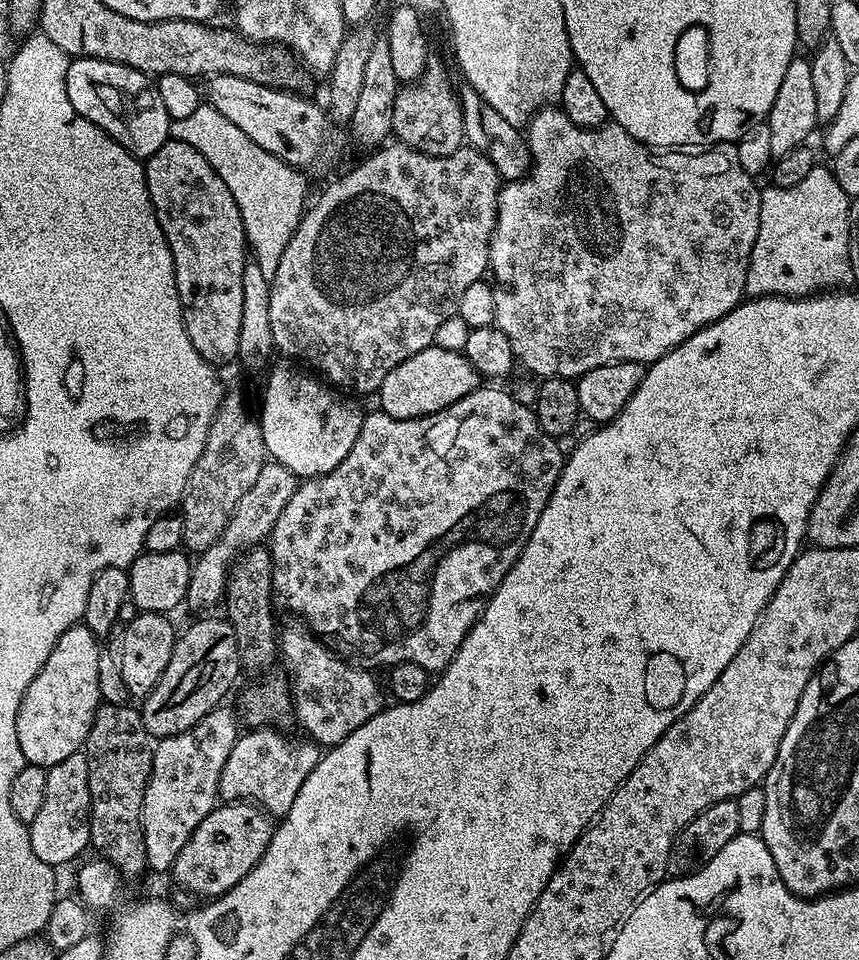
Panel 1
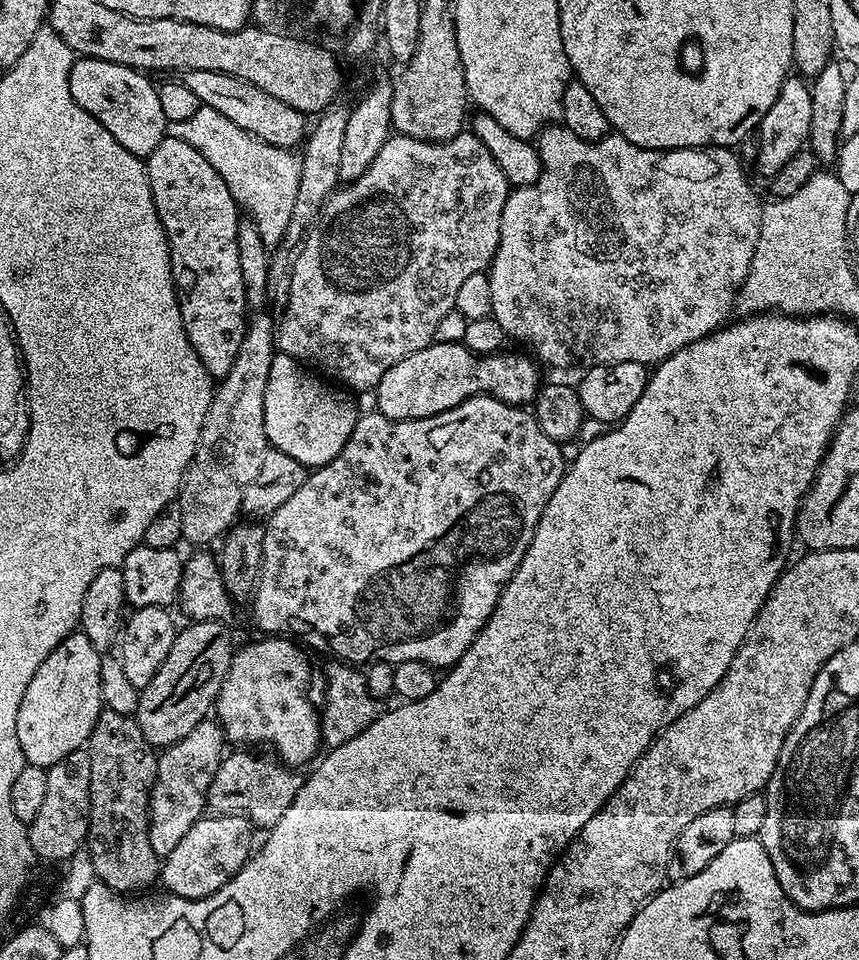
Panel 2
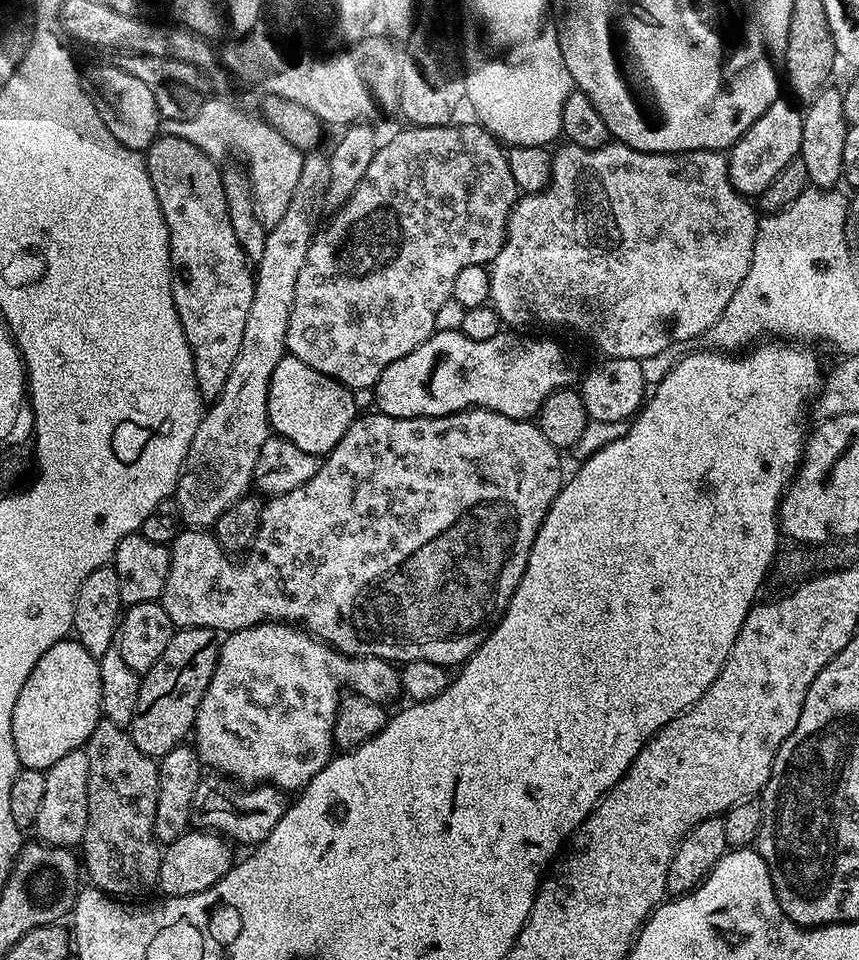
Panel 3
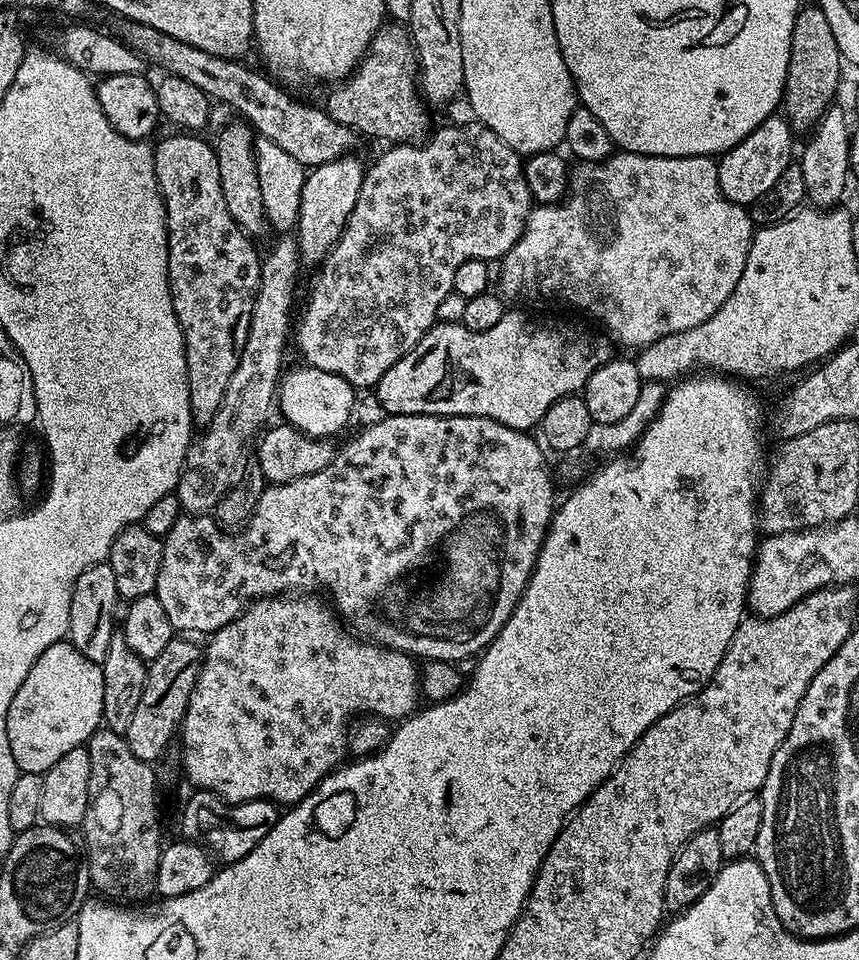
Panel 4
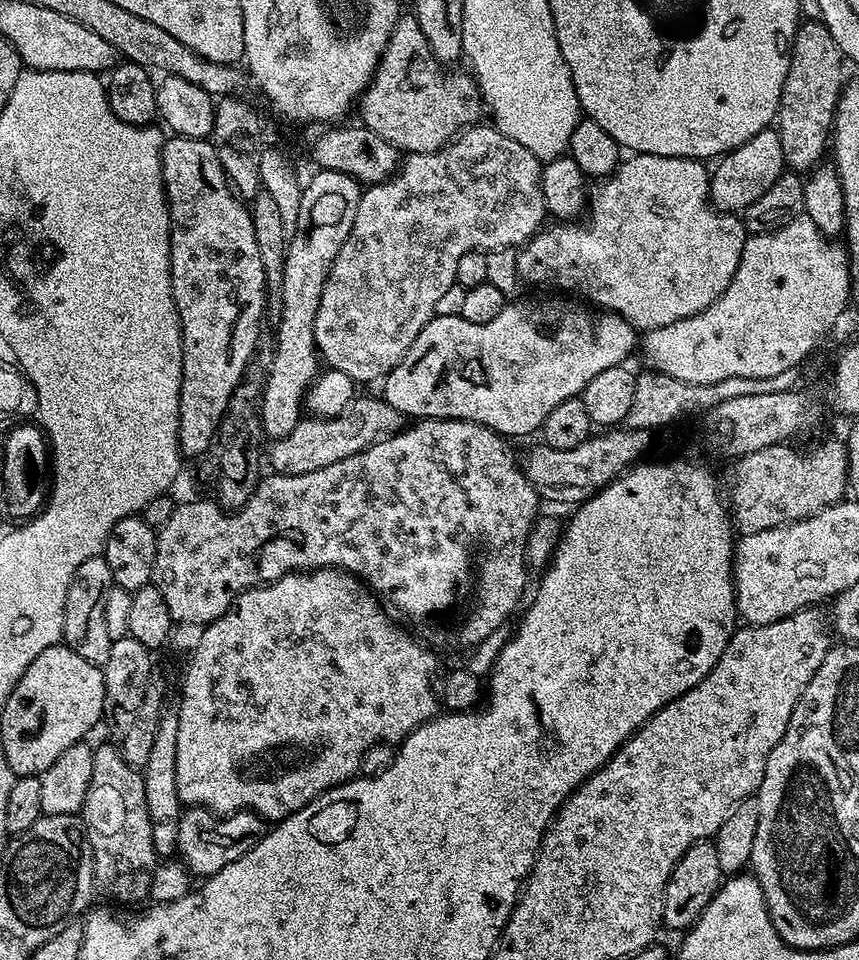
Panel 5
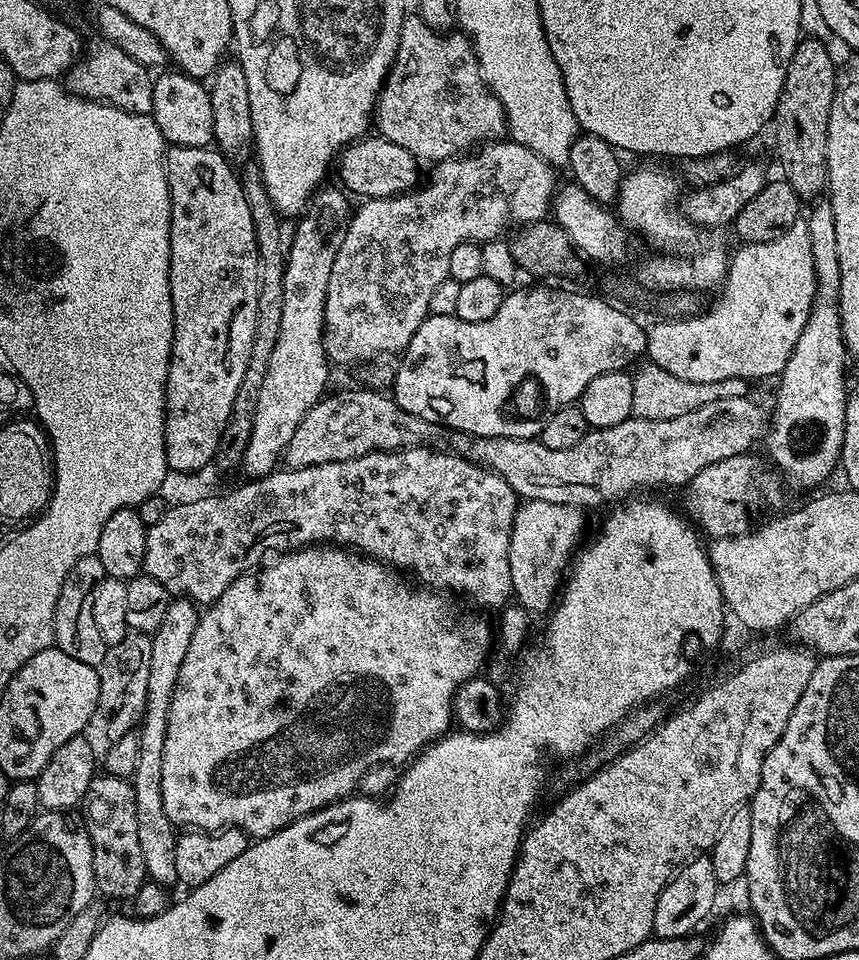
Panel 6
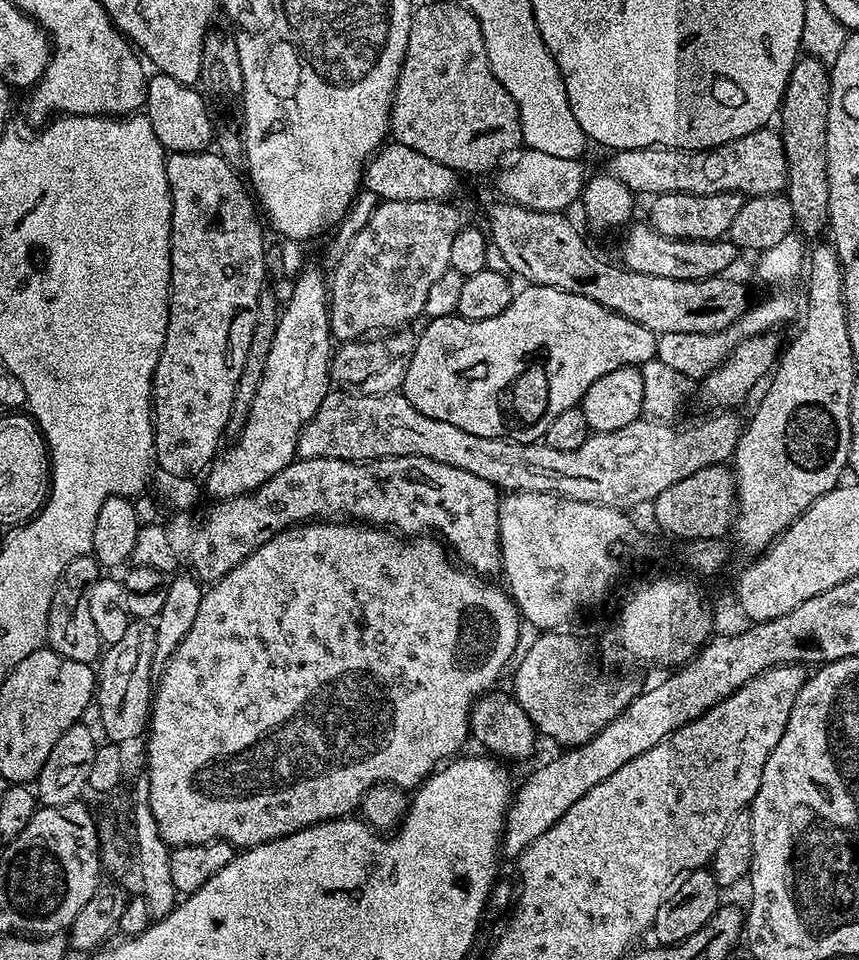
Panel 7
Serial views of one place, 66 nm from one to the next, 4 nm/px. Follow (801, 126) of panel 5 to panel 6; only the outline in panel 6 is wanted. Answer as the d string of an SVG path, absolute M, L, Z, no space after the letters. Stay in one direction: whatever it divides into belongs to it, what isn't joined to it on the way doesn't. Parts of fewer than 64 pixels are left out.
M804 38L801 39L800 43L797 44L794 54L790 58L790 66L786 70L786 78L784 79L784 85L782 86L782 94L778 98L778 106L776 107L776 114L774 117L774 128L776 124L776 156L780 159L780 168L782 171L783 179L788 181L790 186L794 186L794 190L800 195L801 201L812 202L817 199L827 189L828 178L827 178L827 126L829 125L830 119L830 108L831 103L834 100L835 86L836 86L836 74L838 71L837 61L832 61L832 56L828 53L829 45L823 40L815 38Z

